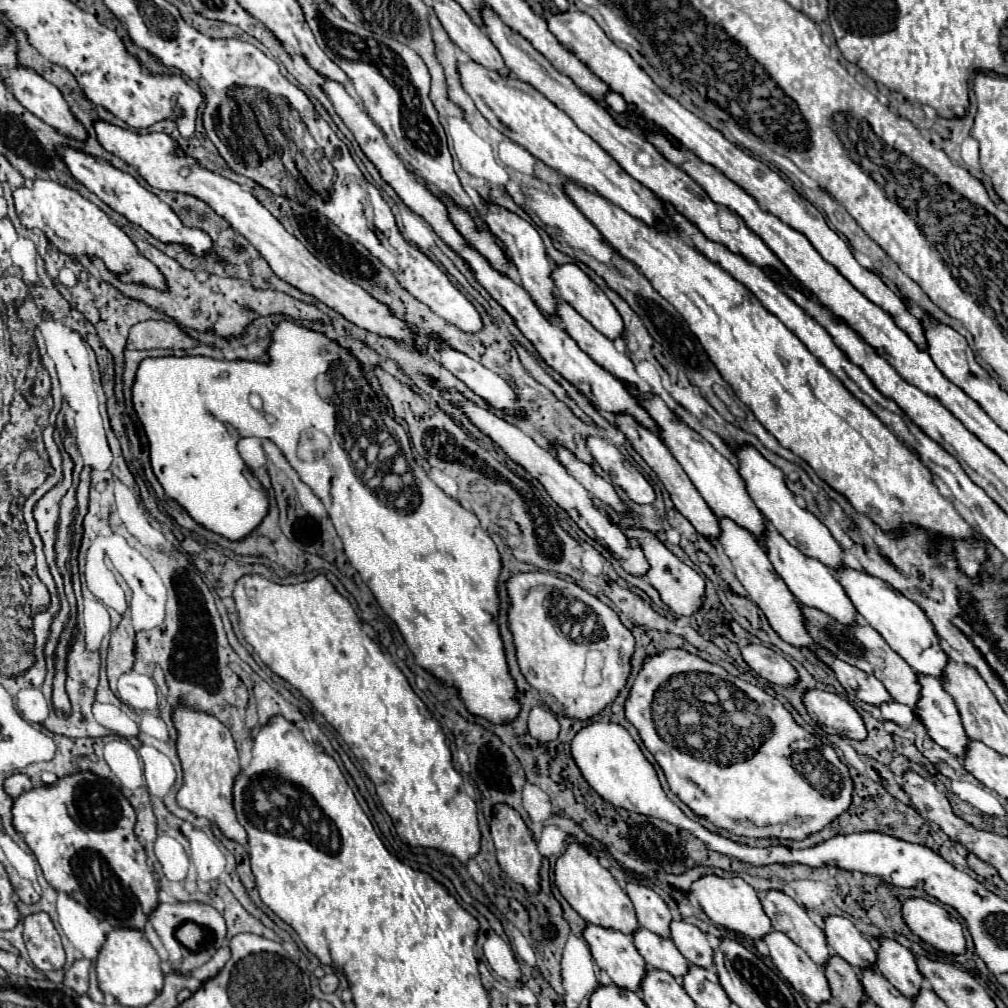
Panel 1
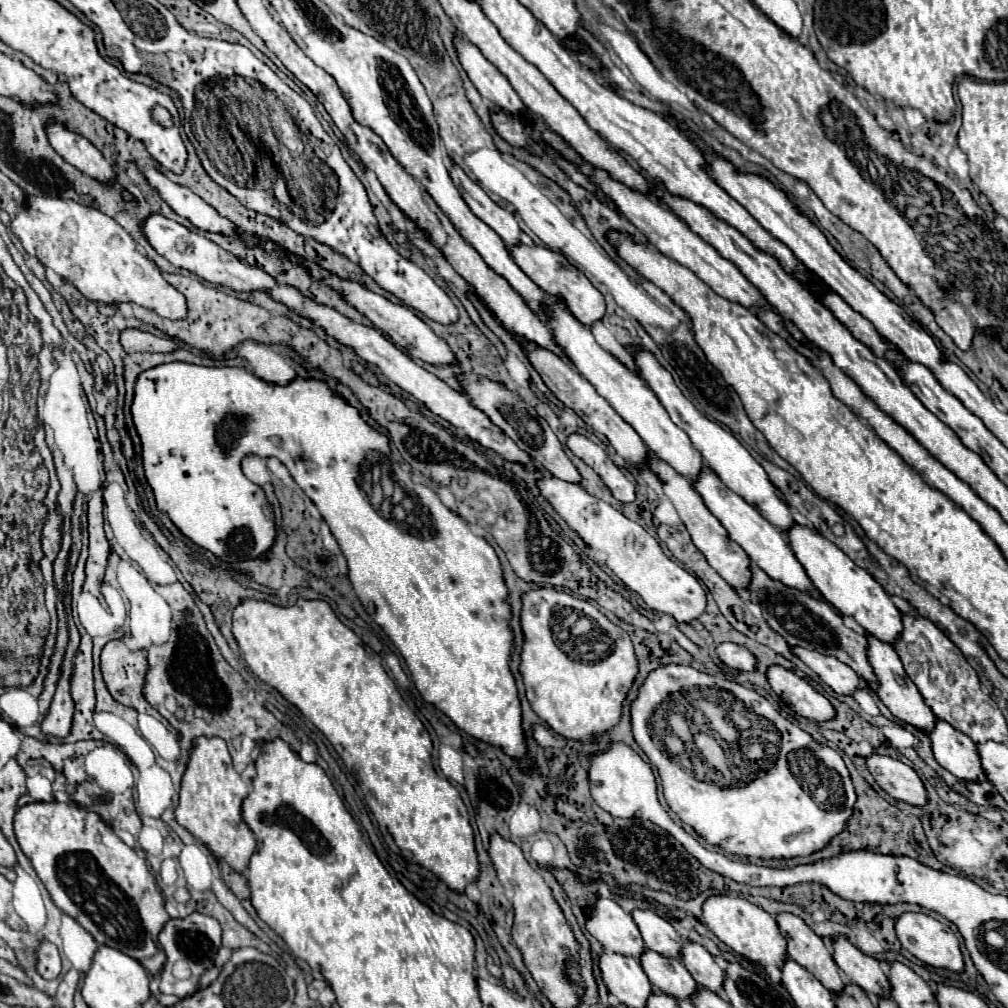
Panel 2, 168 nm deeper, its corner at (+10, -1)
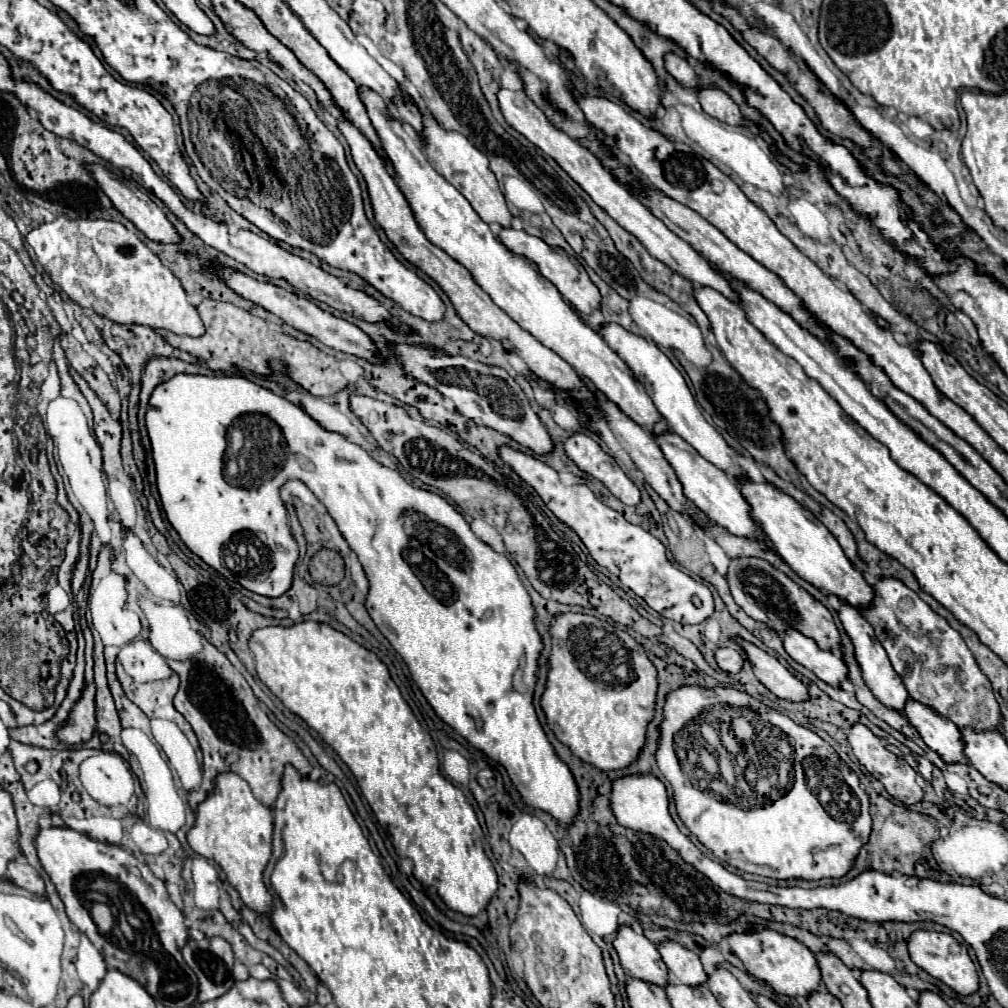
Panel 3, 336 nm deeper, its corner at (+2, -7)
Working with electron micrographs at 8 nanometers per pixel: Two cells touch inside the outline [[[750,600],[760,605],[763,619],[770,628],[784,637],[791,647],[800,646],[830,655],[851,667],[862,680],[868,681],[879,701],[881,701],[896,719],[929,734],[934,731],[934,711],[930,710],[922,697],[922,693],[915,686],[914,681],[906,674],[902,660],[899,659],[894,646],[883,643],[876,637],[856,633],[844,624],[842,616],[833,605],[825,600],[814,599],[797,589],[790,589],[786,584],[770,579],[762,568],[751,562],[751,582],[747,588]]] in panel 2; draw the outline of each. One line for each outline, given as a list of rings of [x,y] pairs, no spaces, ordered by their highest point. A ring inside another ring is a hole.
[[[751,562],[751,582],[747,588],[750,600],[760,605],[763,619],[767,621],[770,628],[784,637],[791,647],[800,646],[830,655],[838,661],[842,661],[851,667],[862,680],[868,681],[869,686],[878,684],[873,667],[867,659],[867,648],[869,646],[865,633],[856,633],[844,624],[842,616],[835,610],[833,605],[825,600],[814,599],[809,594],[805,595],[797,589],[790,589],[786,584],[770,579],[762,568],[758,568]]]
[[[866,634],[869,646],[867,648],[867,659],[874,669],[875,678],[878,678],[878,684],[873,687],[873,690],[879,701],[881,701],[894,715],[896,719],[924,731],[929,734],[934,731],[935,720],[937,720],[934,711],[930,710],[922,697],[922,693],[915,686],[914,681],[906,674],[902,660],[899,659],[894,646],[890,643],[883,643],[876,637]]]

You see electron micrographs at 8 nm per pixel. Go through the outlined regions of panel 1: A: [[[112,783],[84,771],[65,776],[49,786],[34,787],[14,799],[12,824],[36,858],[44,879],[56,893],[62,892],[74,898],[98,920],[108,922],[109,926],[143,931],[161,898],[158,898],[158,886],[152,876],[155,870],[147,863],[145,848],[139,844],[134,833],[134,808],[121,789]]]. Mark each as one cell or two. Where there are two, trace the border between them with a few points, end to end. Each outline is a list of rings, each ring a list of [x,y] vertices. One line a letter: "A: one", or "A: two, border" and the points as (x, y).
A: one

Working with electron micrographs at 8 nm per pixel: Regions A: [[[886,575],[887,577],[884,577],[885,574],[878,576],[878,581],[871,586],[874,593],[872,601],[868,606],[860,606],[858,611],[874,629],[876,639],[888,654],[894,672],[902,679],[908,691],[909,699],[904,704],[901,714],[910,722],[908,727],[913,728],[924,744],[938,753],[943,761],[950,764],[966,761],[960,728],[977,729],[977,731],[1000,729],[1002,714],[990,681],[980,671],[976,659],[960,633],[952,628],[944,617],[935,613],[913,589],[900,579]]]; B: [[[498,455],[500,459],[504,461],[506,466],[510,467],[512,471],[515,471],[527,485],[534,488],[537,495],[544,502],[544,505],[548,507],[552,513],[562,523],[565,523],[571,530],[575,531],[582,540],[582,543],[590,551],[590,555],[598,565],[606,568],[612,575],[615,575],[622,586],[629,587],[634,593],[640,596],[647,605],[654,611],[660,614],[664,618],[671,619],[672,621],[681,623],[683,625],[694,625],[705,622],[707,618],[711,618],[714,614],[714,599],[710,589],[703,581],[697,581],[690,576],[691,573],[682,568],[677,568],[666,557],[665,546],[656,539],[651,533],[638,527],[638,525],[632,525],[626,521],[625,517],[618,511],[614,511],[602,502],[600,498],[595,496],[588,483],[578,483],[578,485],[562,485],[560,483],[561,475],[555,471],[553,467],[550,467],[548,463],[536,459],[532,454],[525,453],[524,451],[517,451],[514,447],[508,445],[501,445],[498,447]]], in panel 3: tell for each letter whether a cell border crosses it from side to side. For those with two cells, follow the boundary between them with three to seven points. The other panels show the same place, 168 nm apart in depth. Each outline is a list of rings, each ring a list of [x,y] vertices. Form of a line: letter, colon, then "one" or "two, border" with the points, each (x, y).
A: two, border (909, 698), (911, 697), (933, 708), (949, 718), (959, 728)
B: one

